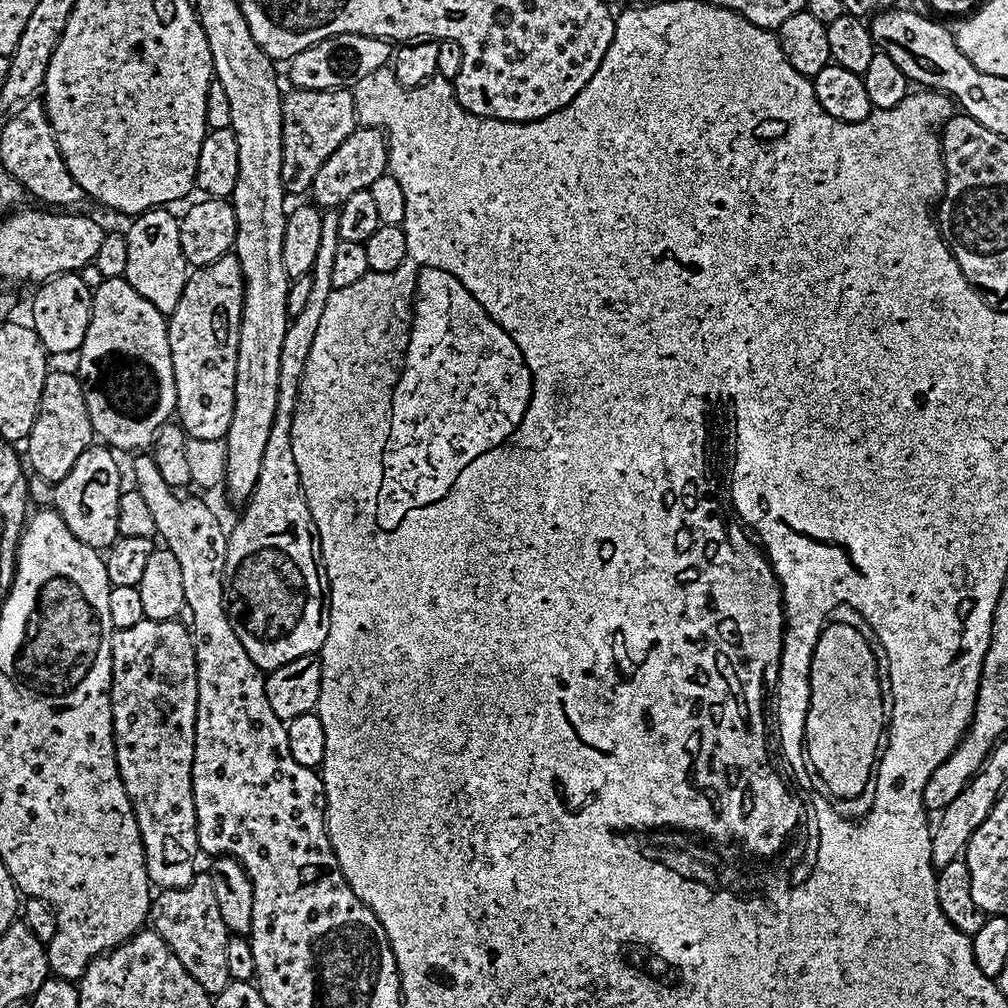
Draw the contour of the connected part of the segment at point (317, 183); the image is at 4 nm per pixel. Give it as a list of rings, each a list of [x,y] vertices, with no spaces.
[[[358,126],[350,134],[350,138],[346,138],[346,142],[342,142],[342,146],[338,146],[338,150],[334,150],[334,154],[326,158],[326,162],[322,162],[322,170],[318,170],[314,178],[310,196],[321,209],[336,210],[346,198],[350,198],[350,194],[371,189],[373,182],[387,172],[387,135],[378,128]]]

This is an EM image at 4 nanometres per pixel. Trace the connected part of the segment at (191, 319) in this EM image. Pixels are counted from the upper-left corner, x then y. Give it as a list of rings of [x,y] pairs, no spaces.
[[[229,254],[218,258],[209,264],[203,264],[201,268],[195,269],[189,275],[186,286],[182,290],[182,298],[178,298],[178,306],[167,317],[168,337],[170,338],[170,358],[174,366],[174,382],[176,383],[176,411],[180,427],[184,429],[188,436],[194,438],[214,438],[224,440],[230,430],[230,418],[234,414],[234,374],[238,366],[238,330],[240,329],[240,315],[244,309],[244,275],[240,269],[238,258],[234,254]]]

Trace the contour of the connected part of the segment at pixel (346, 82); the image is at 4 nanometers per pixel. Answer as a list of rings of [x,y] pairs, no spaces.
[[[334,34],[322,42],[314,42],[314,46],[306,46],[306,50],[294,54],[287,61],[291,87],[306,90],[355,89],[366,74],[374,74],[374,70],[385,67],[393,59],[394,48],[388,43],[385,37],[366,34]]]

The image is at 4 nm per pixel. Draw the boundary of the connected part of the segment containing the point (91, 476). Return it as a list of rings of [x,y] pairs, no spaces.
[[[90,446],[78,454],[78,462],[55,485],[55,511],[66,522],[76,539],[97,550],[107,549],[118,537],[118,502],[122,485],[120,485],[120,468],[116,465],[113,449],[108,446]]]

